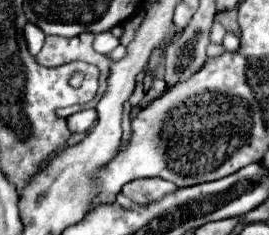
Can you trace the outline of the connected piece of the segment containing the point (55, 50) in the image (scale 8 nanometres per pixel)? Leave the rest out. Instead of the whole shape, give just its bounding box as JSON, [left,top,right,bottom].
[37,34,111,107]

